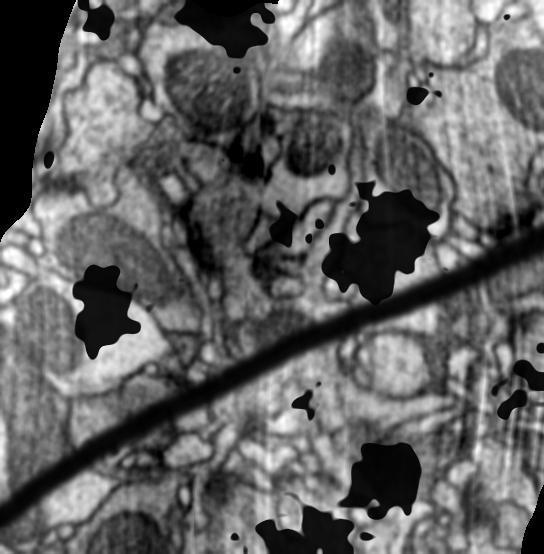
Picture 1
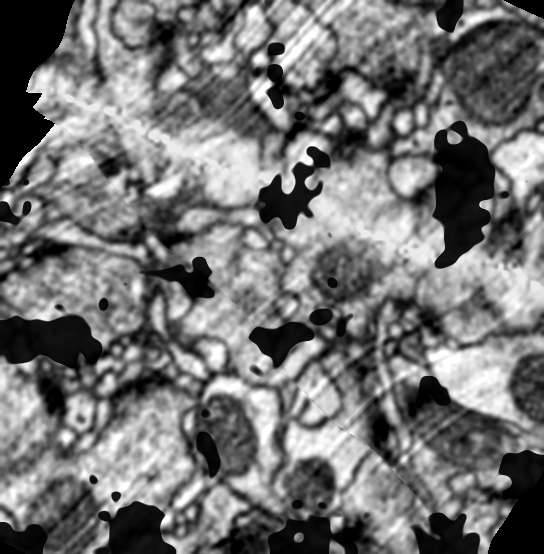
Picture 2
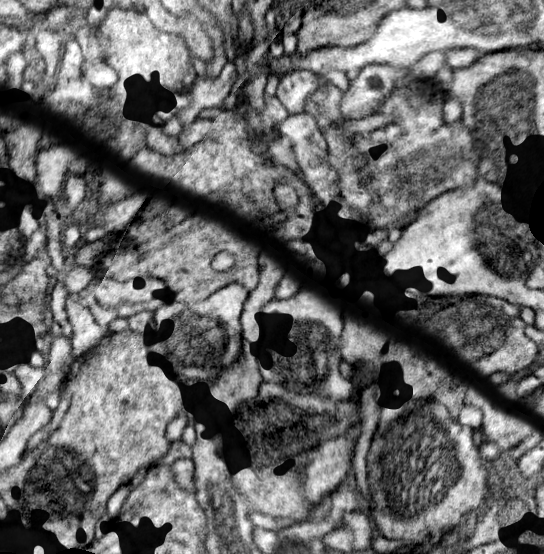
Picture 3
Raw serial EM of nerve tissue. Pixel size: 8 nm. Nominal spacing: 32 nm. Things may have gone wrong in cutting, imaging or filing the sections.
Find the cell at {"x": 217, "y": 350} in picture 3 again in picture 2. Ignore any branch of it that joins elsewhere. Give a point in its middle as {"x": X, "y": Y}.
{"x": 233, "y": 432}

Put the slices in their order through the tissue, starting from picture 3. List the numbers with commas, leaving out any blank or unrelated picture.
3, 1, 2

